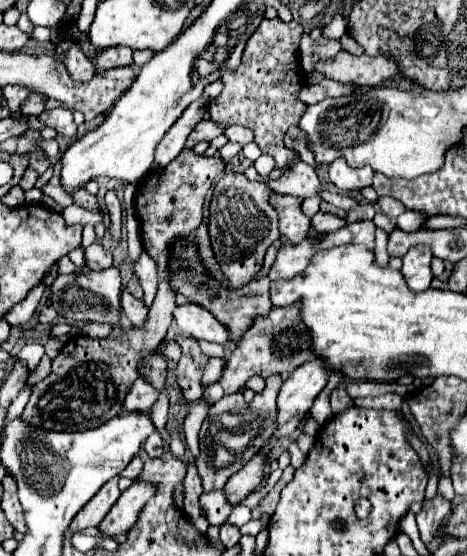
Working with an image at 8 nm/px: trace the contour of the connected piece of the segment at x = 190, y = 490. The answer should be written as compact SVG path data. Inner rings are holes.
M189 463L187 475L183 479L183 511L195 523L195 527L199 527L199 531L205 533L207 527L209 527L209 521L205 519L205 515L199 509L199 495L201 493L203 493L203 489L199 487L199 477L197 477L195 465Z

